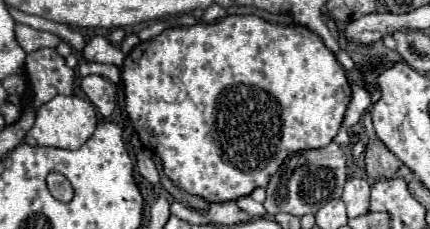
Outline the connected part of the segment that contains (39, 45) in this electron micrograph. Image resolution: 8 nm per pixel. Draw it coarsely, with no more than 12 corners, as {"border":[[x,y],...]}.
{"border":[[17,25],[17,41],[27,53],[57,47],[57,35]]}

